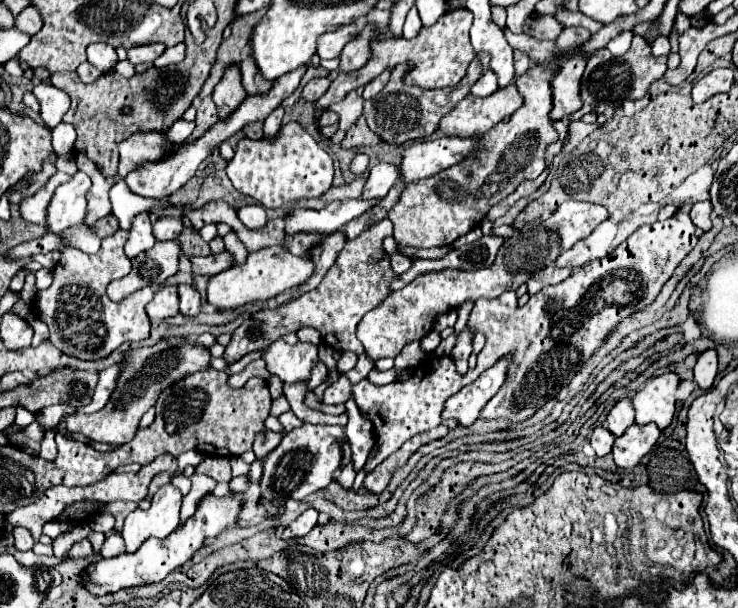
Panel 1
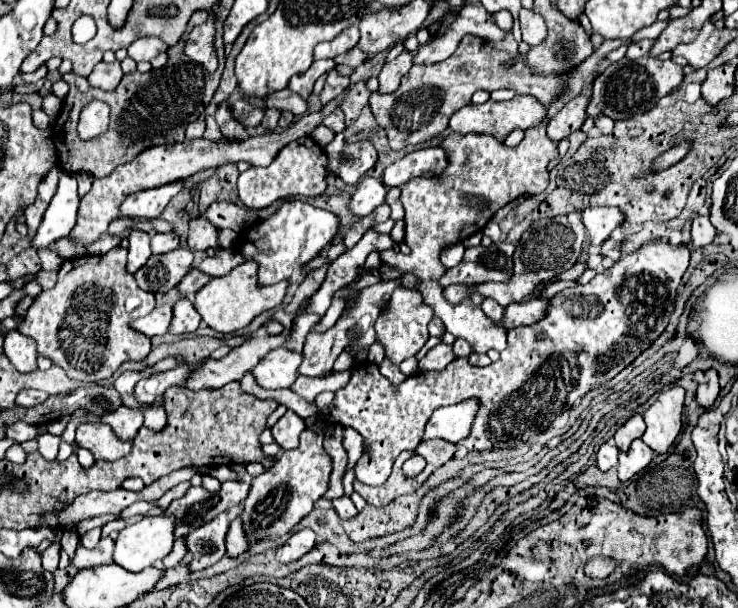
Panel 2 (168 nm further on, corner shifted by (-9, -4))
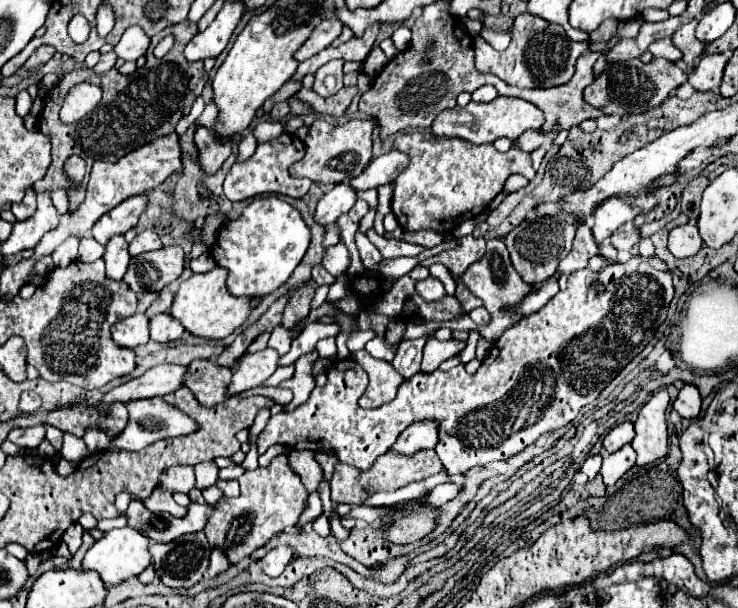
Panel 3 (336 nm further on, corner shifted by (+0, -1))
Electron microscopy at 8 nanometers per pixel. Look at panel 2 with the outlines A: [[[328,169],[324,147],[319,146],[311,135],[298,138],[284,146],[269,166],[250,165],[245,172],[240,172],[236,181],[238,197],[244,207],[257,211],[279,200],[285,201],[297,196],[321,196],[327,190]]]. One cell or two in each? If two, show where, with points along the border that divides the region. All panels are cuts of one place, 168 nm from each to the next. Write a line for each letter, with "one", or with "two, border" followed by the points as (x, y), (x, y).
A: one

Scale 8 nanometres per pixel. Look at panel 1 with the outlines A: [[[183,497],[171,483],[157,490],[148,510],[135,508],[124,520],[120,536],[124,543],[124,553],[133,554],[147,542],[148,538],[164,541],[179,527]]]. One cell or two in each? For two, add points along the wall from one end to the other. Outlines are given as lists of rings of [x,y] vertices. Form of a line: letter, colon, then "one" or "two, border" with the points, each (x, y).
A: one

